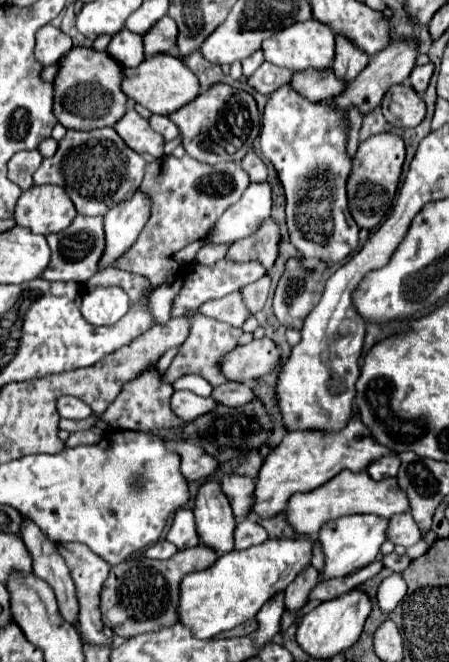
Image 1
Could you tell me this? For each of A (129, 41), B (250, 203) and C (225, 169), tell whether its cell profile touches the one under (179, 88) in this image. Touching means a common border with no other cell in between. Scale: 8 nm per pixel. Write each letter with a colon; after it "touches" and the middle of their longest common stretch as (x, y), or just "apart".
A: touches (134, 66)
B: apart
C: apart

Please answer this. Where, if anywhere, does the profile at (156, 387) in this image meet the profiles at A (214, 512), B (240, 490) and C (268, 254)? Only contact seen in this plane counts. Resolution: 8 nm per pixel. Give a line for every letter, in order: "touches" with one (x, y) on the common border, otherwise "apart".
A: apart
B: apart
C: apart

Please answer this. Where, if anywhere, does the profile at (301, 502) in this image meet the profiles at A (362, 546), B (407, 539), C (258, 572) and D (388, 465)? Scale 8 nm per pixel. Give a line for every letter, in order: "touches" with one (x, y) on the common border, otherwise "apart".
A: touches (351, 514)
B: touches (398, 513)
C: touches (306, 536)
D: touches (378, 480)

